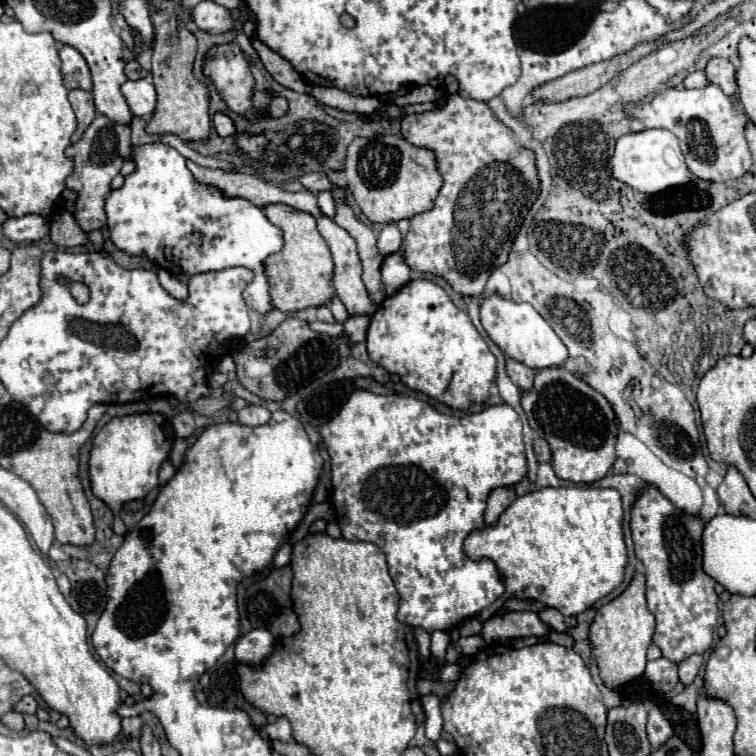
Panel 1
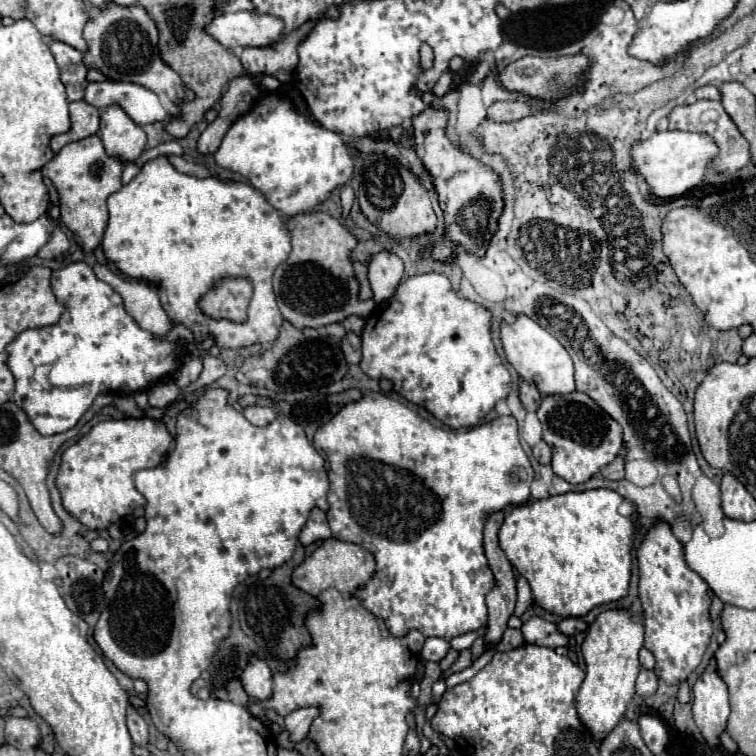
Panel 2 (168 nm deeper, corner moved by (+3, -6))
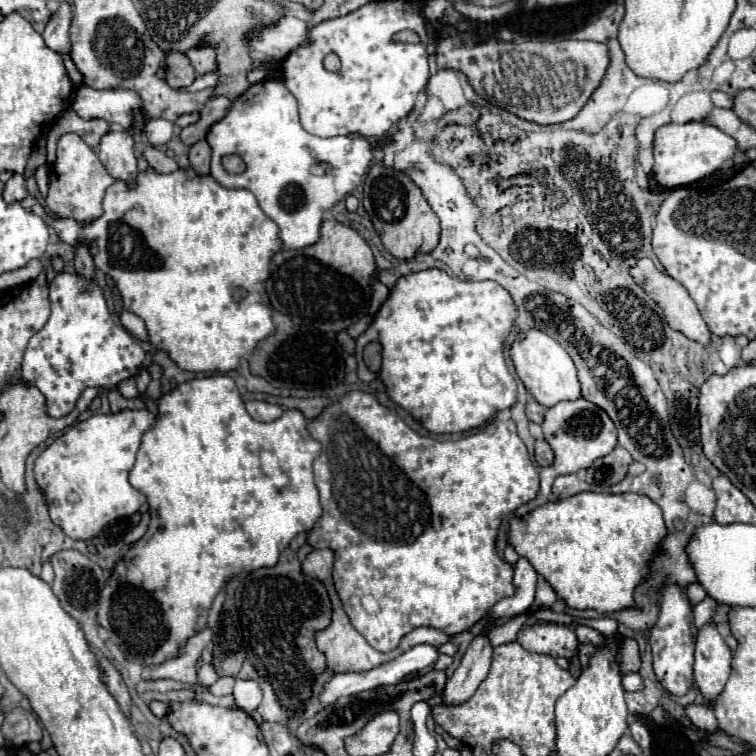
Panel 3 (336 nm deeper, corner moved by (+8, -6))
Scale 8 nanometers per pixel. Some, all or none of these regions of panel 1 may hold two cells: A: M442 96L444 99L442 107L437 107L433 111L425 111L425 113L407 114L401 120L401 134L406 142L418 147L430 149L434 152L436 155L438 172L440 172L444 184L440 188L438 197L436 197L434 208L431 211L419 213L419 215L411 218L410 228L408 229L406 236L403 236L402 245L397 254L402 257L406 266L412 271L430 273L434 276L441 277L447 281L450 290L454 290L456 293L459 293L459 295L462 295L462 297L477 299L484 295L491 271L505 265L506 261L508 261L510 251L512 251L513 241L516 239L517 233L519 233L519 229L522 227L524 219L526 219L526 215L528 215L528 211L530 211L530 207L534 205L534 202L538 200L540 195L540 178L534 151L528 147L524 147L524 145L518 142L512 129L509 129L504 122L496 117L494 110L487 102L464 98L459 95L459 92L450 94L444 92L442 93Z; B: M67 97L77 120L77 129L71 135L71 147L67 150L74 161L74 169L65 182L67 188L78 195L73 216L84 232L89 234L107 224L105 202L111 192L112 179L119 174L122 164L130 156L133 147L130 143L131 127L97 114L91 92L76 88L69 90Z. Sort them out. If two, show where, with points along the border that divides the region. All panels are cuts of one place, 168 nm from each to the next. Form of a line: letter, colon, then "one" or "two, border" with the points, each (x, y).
A: one
B: two, border (96, 113), (81, 136), (71, 144)

